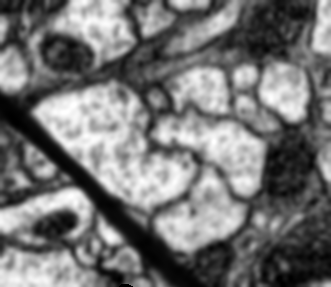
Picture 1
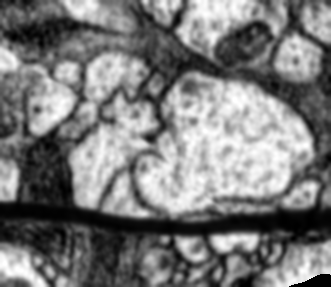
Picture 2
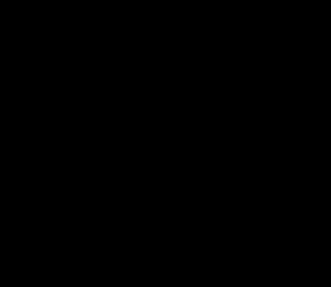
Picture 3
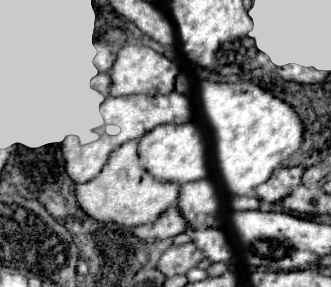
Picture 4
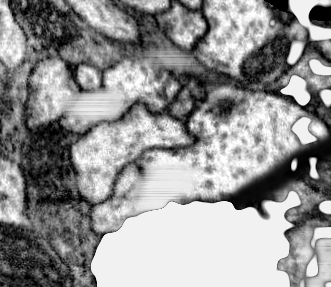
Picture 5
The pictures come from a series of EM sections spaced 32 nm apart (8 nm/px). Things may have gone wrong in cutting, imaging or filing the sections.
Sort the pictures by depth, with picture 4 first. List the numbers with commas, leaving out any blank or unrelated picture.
4, 1, 2, 5

